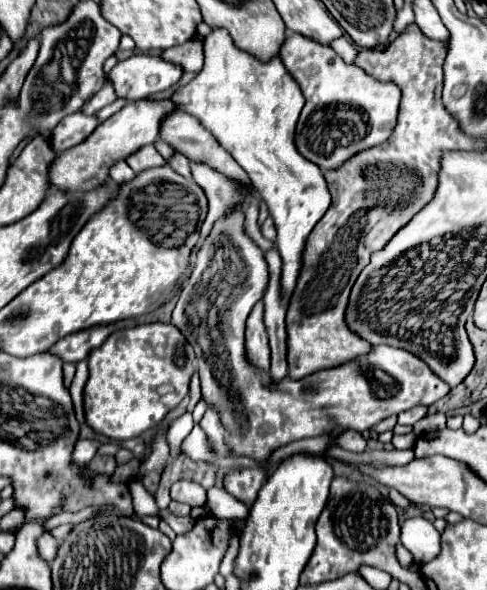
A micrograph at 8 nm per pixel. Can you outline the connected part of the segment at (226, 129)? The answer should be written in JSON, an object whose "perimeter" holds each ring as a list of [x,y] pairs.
{"perimeter":[[[213,29],[209,37],[205,37],[205,65],[199,75],[187,83],[185,87],[177,89],[171,97],[177,105],[181,105],[187,113],[195,115],[203,127],[235,157],[235,161],[247,171],[253,187],[261,195],[261,199],[269,205],[269,213],[275,221],[277,229],[277,249],[283,259],[281,267],[281,295],[285,301],[293,295],[297,285],[297,277],[303,265],[303,249],[309,233],[325,215],[331,205],[331,195],[327,189],[327,181],[317,165],[307,161],[299,155],[295,147],[295,125],[299,113],[303,109],[303,93],[295,79],[287,73],[285,65],[279,57],[273,57],[269,63],[257,61],[253,55],[239,51],[229,33],[225,29]]]}

